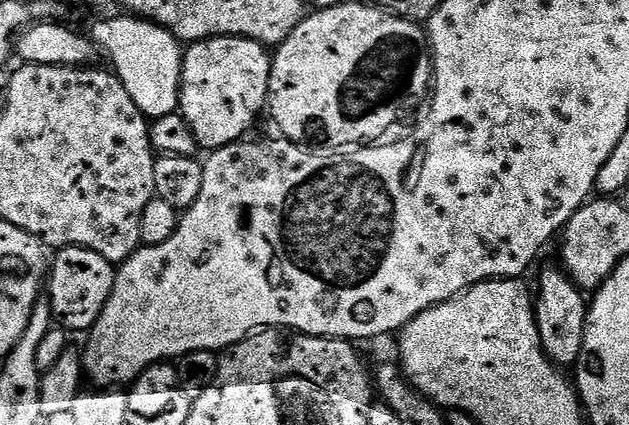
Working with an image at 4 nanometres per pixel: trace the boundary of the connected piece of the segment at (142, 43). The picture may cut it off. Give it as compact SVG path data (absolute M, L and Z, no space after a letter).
M113 16L110 22L97 22L91 37L100 53L113 61L112 69L123 88L135 100L139 112L152 120L178 113L181 105L182 43L159 24L136 16Z

